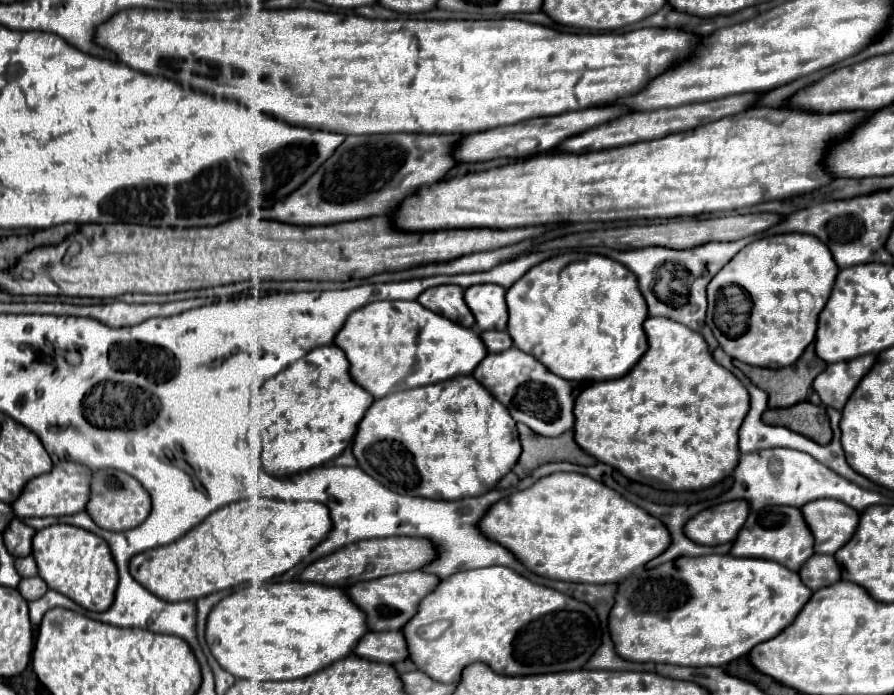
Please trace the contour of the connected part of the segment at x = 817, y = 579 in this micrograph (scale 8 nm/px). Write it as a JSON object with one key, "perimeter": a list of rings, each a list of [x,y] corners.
{"perimeter":[[[813,555],[799,571],[799,577],[811,591],[817,591],[841,581],[841,565],[833,555]]]}

